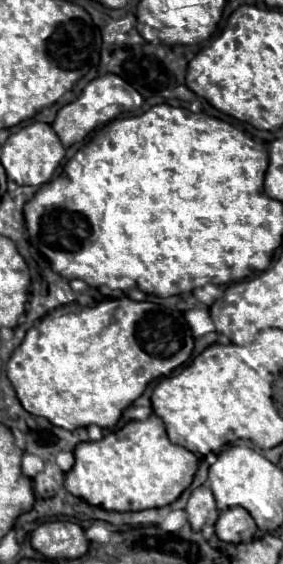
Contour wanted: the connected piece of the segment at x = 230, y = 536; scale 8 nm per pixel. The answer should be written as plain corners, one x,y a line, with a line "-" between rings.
237,506
237,508
229,508
219,514
215,532
219,540
229,542
229,544
239,544
239,542
253,540
257,532
257,524
245,508

